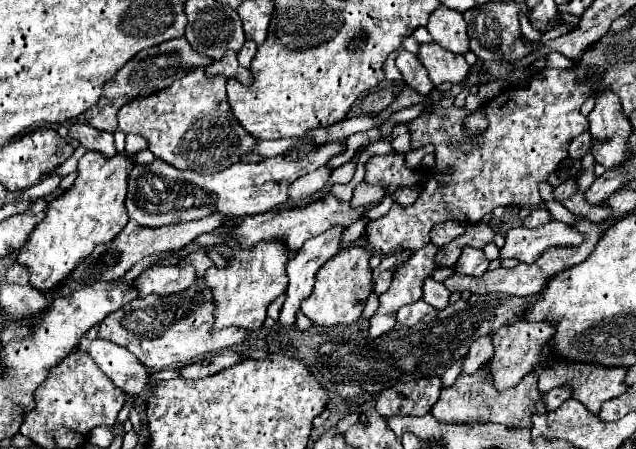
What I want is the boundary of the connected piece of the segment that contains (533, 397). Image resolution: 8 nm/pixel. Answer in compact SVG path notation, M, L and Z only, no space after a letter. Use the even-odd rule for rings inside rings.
M487 364L479 366L477 372L473 374L461 374L453 386L441 388L441 398L433 406L431 414L439 422L473 422L473 420L483 420L483 422L497 422L511 426L511 428L531 428L531 416L535 413L535 404L543 398L543 392L537 390L537 372L527 374L517 386L511 386L503 392L495 390L491 372Z

